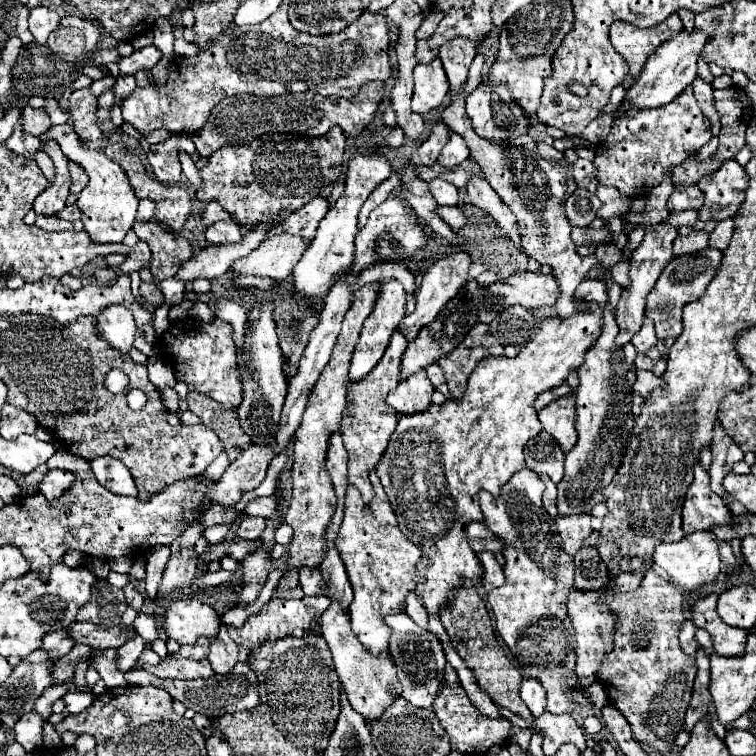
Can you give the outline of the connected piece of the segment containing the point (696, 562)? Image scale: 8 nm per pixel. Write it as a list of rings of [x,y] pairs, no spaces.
[[[693,532],[683,536],[679,542],[659,544],[653,552],[653,560],[655,560],[655,566],[663,568],[671,576],[671,580],[683,590],[697,590],[705,584],[711,584],[717,580],[721,572],[717,538],[713,532]]]

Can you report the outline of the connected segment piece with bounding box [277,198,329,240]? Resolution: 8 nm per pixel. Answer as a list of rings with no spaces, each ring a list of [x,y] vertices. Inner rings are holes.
[[[313,198],[303,208],[291,212],[289,218],[283,220],[277,226],[277,230],[279,232],[287,232],[287,234],[301,236],[305,240],[313,240],[315,230],[317,230],[319,222],[323,220],[323,216],[325,216],[327,210],[329,210],[329,202],[325,198]]]

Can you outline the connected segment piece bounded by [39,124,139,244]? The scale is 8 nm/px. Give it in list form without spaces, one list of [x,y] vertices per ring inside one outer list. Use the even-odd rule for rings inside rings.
[[[69,124],[63,126],[53,126],[49,128],[43,136],[39,136],[39,140],[57,140],[63,154],[81,164],[87,174],[89,174],[89,184],[83,188],[83,192],[79,192],[79,200],[77,206],[81,208],[83,216],[83,226],[91,238],[91,242],[95,244],[109,244],[109,242],[123,242],[125,234],[131,230],[131,224],[135,222],[135,212],[137,212],[137,196],[135,192],[131,192],[131,186],[127,184],[127,176],[123,172],[123,168],[119,168],[119,164],[115,164],[113,160],[109,160],[103,150],[87,150],[79,144],[79,138],[75,134],[75,130]]]

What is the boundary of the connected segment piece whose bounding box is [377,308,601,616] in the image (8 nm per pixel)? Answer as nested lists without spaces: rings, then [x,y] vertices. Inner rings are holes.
[[[601,308],[593,312],[579,312],[567,320],[547,318],[541,322],[539,332],[529,340],[515,358],[483,358],[481,364],[471,372],[467,390],[463,398],[449,398],[443,404],[431,404],[427,410],[415,416],[403,416],[393,432],[387,452],[377,468],[381,484],[389,496],[389,502],[395,510],[399,528],[417,544],[417,536],[427,536],[419,542],[423,558],[417,564],[417,574],[423,576],[421,584],[421,602],[429,616],[439,616],[453,594],[465,590],[465,582],[479,586],[483,580],[483,566],[477,560],[477,554],[467,544],[467,524],[473,520],[483,520],[479,508],[479,492],[487,490],[489,494],[499,494],[501,486],[511,478],[513,472],[521,470],[523,446],[527,440],[537,436],[543,426],[539,424],[533,400],[539,392],[561,386],[571,372],[575,372],[585,358],[585,352],[595,342],[601,330]]]

